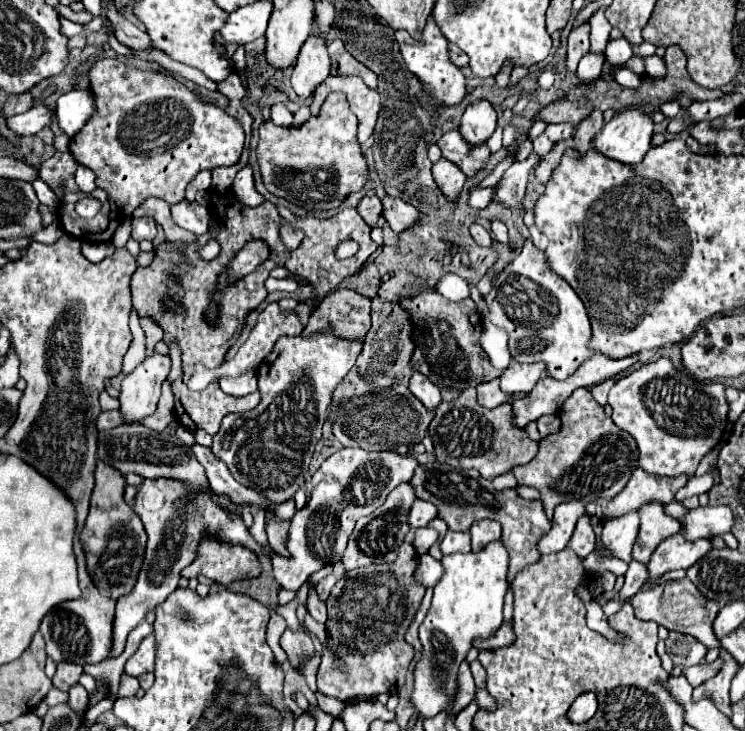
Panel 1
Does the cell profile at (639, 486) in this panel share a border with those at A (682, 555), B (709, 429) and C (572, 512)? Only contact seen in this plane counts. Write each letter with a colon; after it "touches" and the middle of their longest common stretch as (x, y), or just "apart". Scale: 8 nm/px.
A: apart
B: touches (662, 475)
C: apart

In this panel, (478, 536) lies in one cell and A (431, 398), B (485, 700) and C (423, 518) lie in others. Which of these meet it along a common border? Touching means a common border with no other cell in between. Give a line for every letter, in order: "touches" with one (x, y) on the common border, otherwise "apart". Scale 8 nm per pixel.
A: apart
B: apart
C: apart

